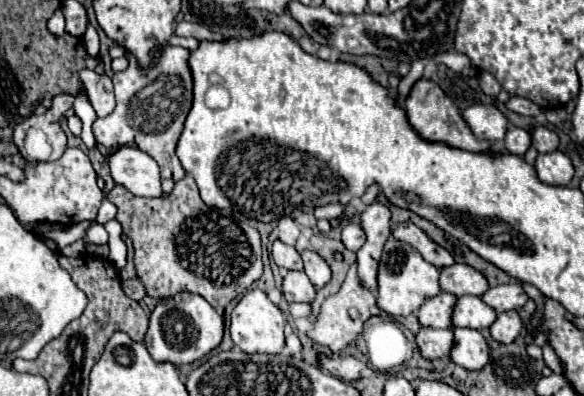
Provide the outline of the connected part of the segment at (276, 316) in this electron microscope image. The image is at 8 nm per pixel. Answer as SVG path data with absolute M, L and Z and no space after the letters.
M254 288L246 292L234 306L230 320L230 336L232 342L246 354L280 354L284 348L284 326L286 320L280 308L274 306L262 290Z

